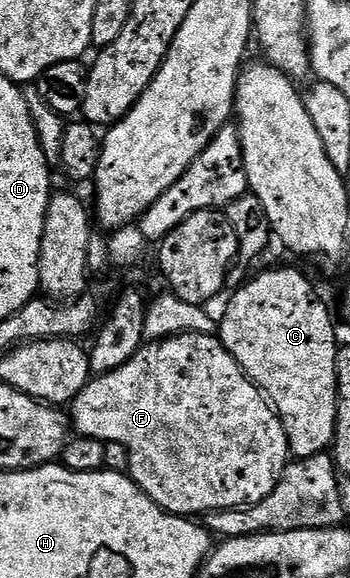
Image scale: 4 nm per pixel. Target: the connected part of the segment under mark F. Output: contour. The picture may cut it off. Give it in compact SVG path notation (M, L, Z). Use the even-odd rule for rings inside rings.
M189 331L177 335L169 335L158 340L160 343L144 342L139 351L125 365L113 369L104 375L95 375L82 389L81 393L69 404L69 423L75 427L84 439L99 439L103 443L125 445L129 452L129 477L136 483L158 507L170 511L173 515L184 517L203 517L213 511L227 511L231 507L254 507L277 485L283 476L283 470L289 462L287 434L283 423L275 413L275 408L265 398L262 391L248 379L247 374L239 368L239 363L223 348L223 343L211 333Z

